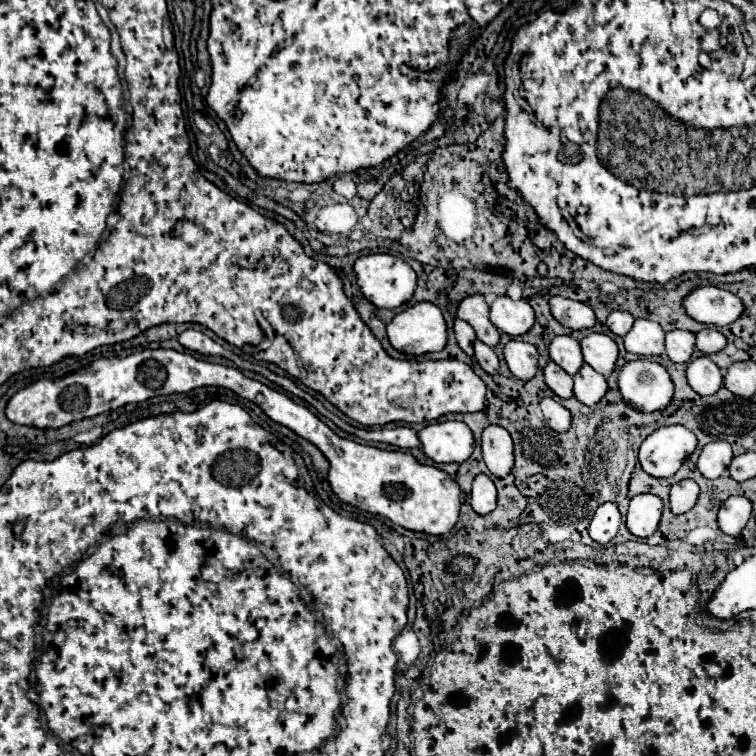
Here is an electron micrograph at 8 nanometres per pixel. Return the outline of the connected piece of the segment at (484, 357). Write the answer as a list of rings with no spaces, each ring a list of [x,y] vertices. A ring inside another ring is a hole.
[[[476,340],[476,342],[474,342],[474,352],[476,352],[478,364],[480,364],[488,374],[496,374],[496,372],[498,372],[500,362],[498,362],[498,356],[494,354],[494,350],[492,350],[490,346],[486,346],[484,342]]]

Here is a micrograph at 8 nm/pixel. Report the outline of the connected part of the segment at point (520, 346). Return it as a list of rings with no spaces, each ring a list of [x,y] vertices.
[[[510,340],[504,348],[504,358],[512,374],[520,380],[530,380],[538,372],[538,350],[528,342]]]

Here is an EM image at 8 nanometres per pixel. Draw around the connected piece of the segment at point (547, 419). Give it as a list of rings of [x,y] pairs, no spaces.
[[[544,398],[540,402],[540,408],[542,408],[542,414],[544,414],[544,424],[556,432],[564,432],[570,428],[570,422],[572,422],[572,416],[570,412],[554,398]]]

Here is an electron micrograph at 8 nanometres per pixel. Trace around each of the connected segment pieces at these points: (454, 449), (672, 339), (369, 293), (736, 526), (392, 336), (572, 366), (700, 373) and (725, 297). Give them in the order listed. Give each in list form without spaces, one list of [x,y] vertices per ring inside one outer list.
[[[448,420],[428,424],[418,432],[424,454],[434,462],[462,464],[474,452],[472,430],[464,422]]]
[[[688,330],[666,332],[666,356],[672,362],[688,362],[696,350],[696,334]]]
[[[366,254],[360,256],[354,264],[358,274],[358,284],[364,296],[378,308],[398,308],[408,302],[416,290],[416,272],[412,266],[394,254]]]
[[[730,496],[718,512],[718,526],[724,534],[738,536],[752,514],[752,502],[744,496]]]
[[[418,302],[392,318],[388,340],[398,352],[414,356],[442,350],[448,342],[442,310],[432,302]]]
[[[556,336],[552,342],[550,342],[550,358],[562,368],[566,370],[568,374],[576,374],[582,364],[584,364],[584,356],[580,352],[580,344],[578,340],[570,338],[570,336]]]
[[[700,356],[700,358],[692,360],[688,366],[688,384],[700,396],[716,394],[724,386],[722,370],[708,356]]]
[[[700,286],[688,294],[684,308],[698,322],[728,326],[742,316],[744,302],[732,292],[720,290],[716,286]]]

